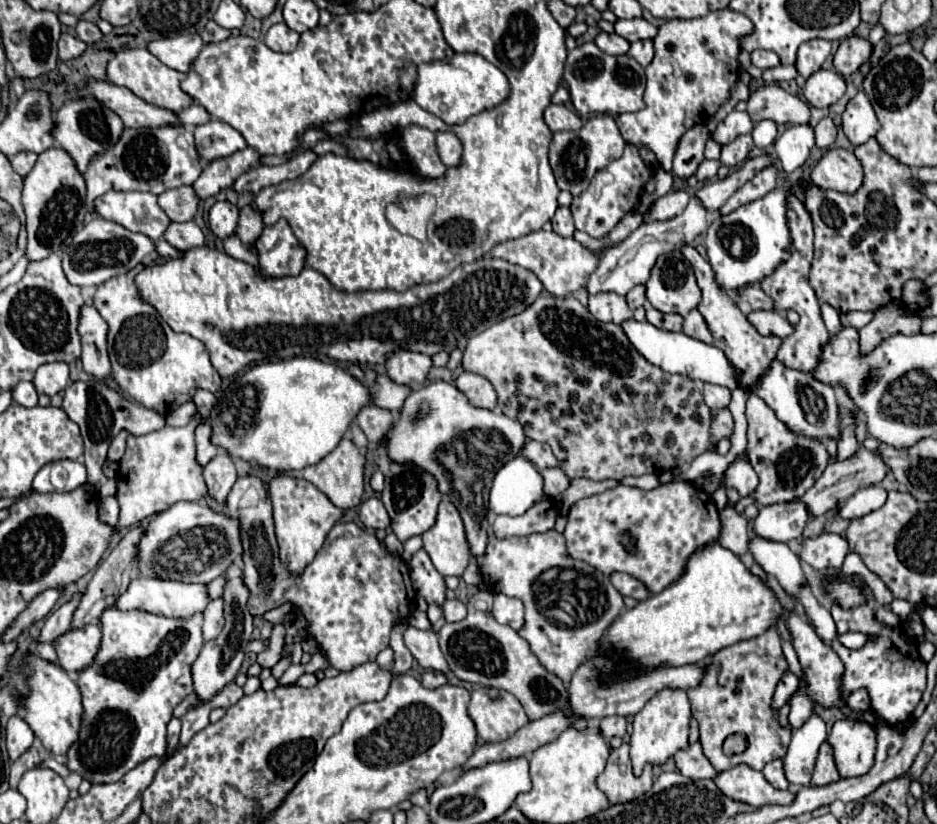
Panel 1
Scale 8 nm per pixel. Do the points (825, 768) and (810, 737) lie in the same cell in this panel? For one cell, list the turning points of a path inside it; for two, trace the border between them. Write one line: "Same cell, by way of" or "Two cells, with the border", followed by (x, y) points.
Two cells, with the border (810, 785), (811, 776), (819, 753), (819, 748), (821, 747), (821, 744), (823, 744), (823, 742), (827, 741)

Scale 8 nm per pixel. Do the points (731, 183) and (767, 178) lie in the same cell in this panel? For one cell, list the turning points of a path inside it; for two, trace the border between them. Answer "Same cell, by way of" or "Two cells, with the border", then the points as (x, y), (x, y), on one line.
Two cells, with the border (720, 212), (725, 202), (747, 180), (753, 178), (756, 171), (762, 170), (762, 167), (765, 167), (768, 163), (776, 162)

